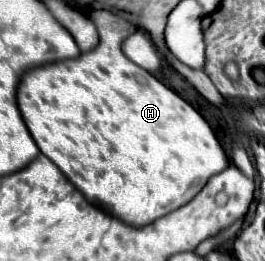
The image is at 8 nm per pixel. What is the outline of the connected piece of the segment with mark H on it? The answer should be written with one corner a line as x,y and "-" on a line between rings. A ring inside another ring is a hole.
105,27
101,43
93,51
25,73
17,101
41,153
63,171
85,199
99,209
113,209
113,215
131,227
143,227
191,201
209,177
223,171
229,161
203,115
149,71
127,59
121,43
123,31

